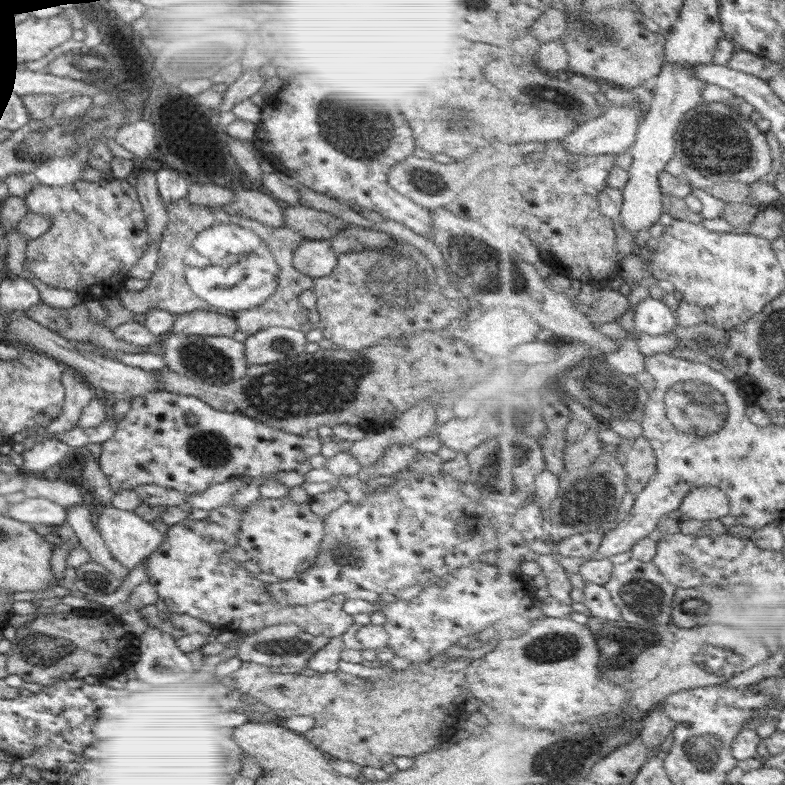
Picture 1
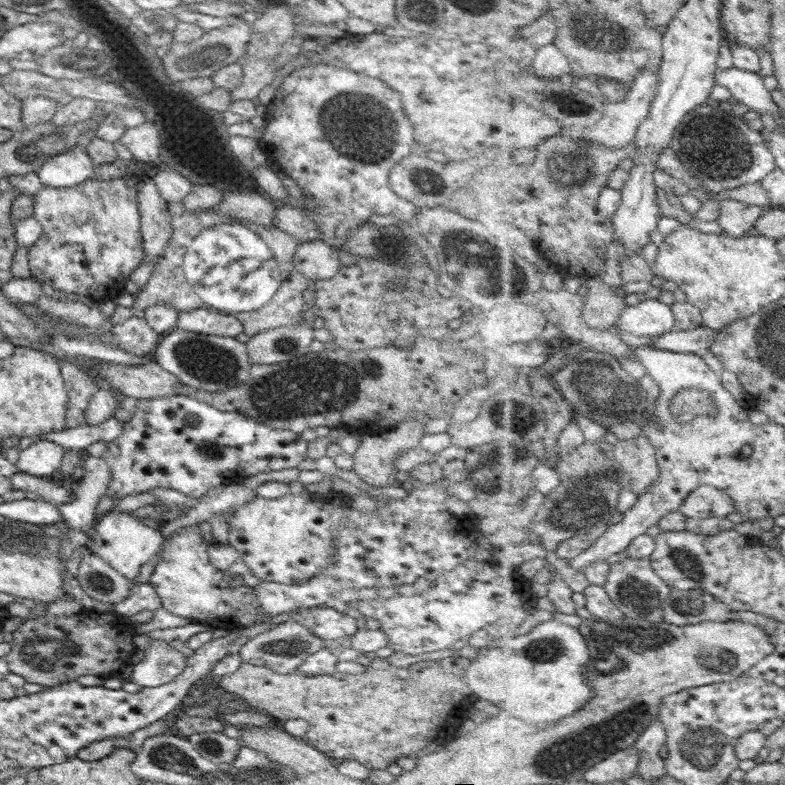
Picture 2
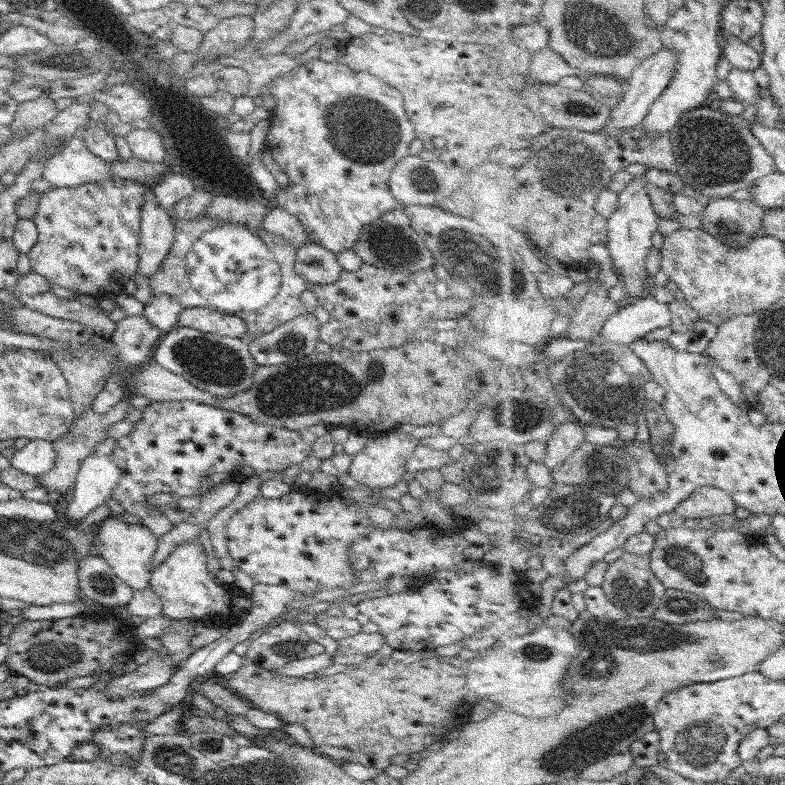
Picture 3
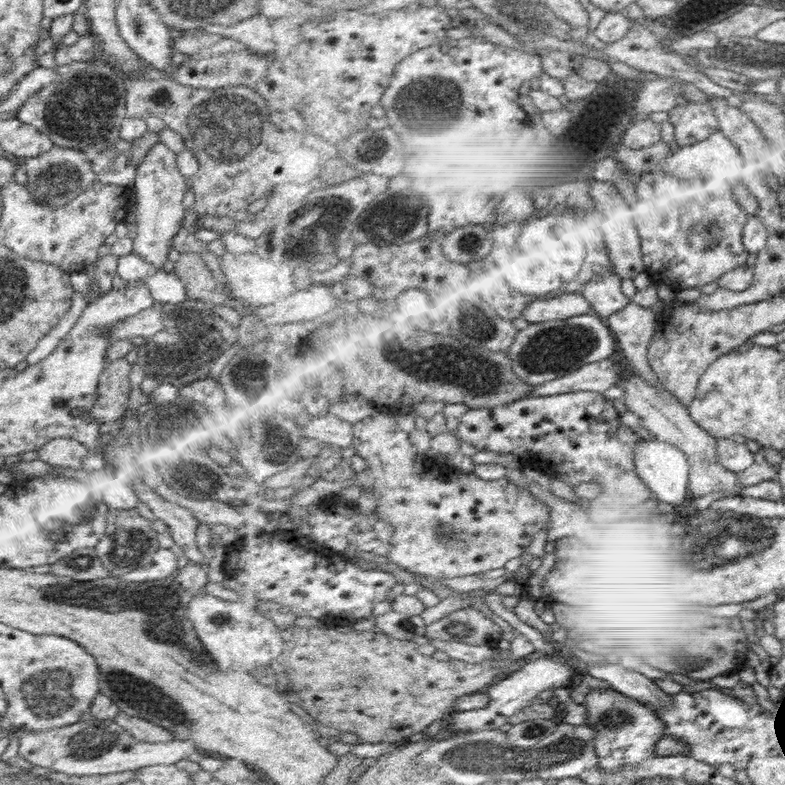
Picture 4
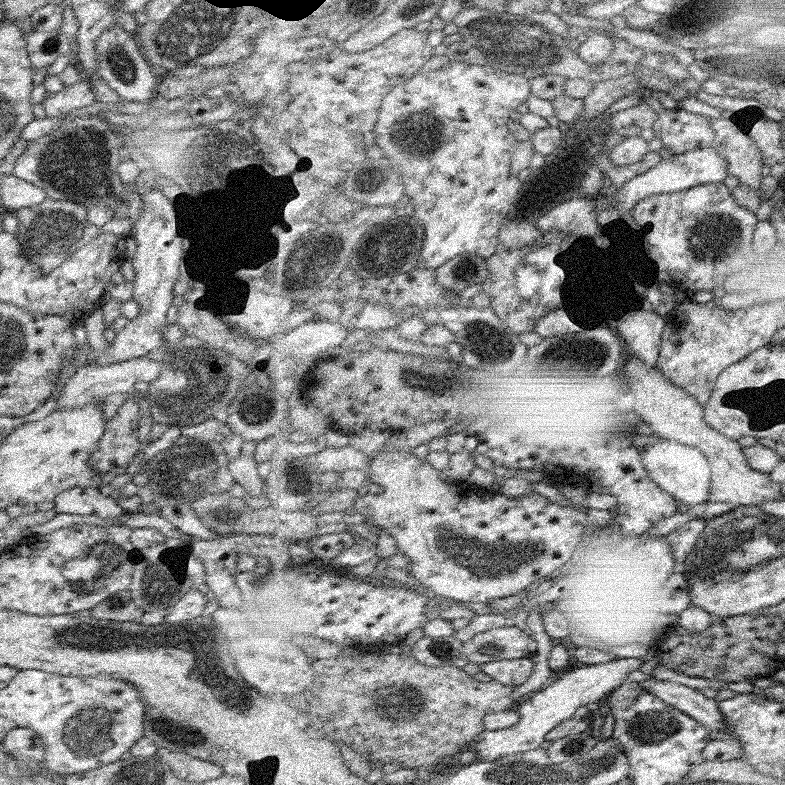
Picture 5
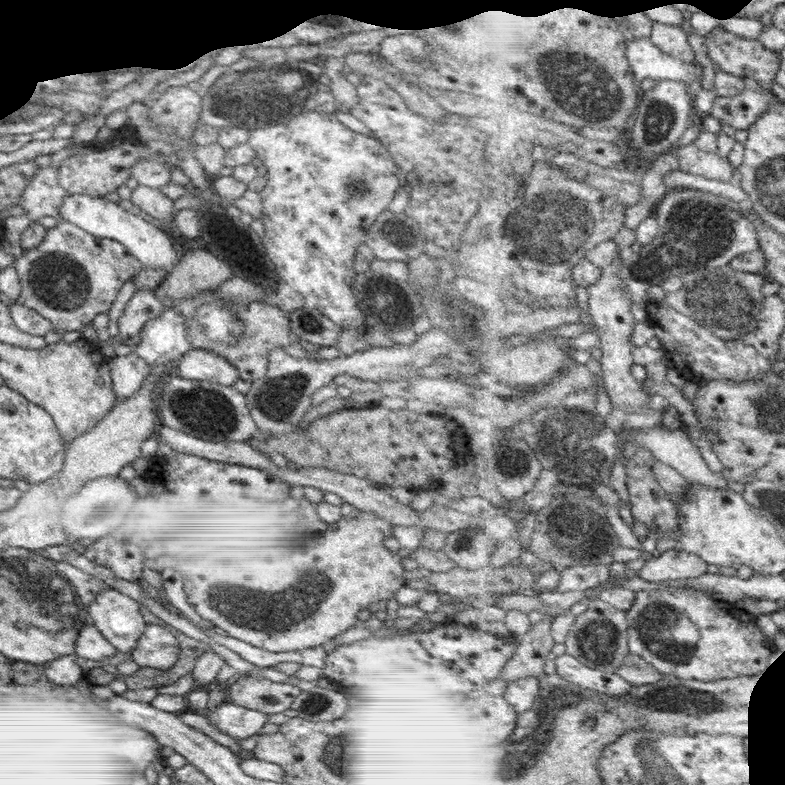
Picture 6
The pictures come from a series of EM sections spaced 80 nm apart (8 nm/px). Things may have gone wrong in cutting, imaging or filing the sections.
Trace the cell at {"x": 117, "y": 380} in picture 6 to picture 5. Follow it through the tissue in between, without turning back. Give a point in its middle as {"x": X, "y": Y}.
{"x": 641, "y": 335}

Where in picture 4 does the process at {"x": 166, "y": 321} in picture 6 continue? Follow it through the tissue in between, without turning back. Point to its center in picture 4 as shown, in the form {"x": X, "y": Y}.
{"x": 604, "y": 295}

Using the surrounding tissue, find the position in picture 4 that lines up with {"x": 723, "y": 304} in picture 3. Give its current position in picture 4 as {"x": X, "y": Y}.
{"x": 61, "y": 254}

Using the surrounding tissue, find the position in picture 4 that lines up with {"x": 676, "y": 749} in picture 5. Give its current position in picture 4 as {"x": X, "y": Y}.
{"x": 636, "y": 741}

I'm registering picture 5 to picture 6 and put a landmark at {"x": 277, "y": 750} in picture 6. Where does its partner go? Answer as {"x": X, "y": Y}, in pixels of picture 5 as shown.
{"x": 479, "y": 700}

